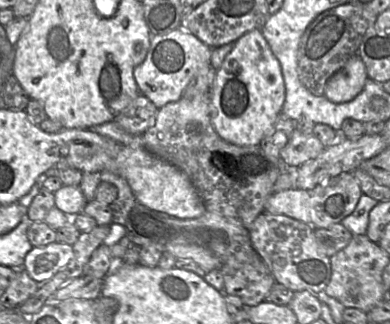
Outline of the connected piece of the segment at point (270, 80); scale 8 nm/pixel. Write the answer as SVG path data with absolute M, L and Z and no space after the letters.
M260 29L244 33L216 71L210 103L214 129L231 144L257 146L272 129L284 101L285 84L279 60Z

